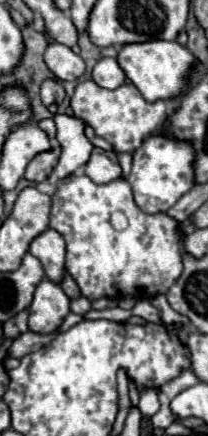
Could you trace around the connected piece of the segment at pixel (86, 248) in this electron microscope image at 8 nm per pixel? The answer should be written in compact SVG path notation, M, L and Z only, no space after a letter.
M69 174L59 182L55 194L51 196L49 226L55 228L65 238L67 244L65 268L77 282L81 294L89 300L97 300L103 296L153 298L157 294L165 294L169 286L177 280L177 274L181 274L181 254L185 250L185 238L179 230L179 222L165 212L147 214L139 210L137 204L133 202L131 186L123 178L117 178L109 184L95 184L85 174L83 176Z

